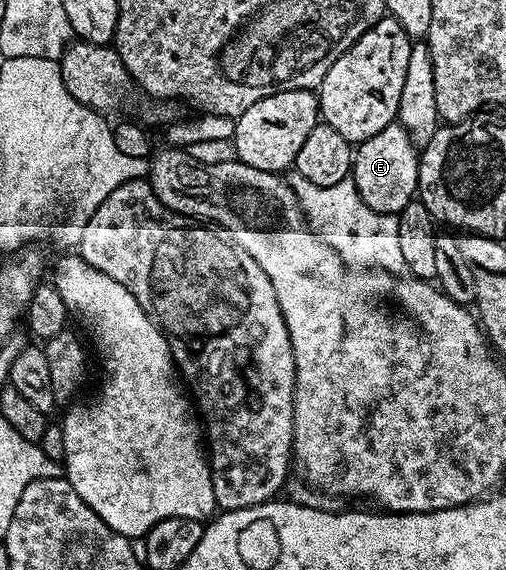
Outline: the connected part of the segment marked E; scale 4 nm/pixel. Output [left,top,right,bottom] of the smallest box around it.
[353,123,420,215]

